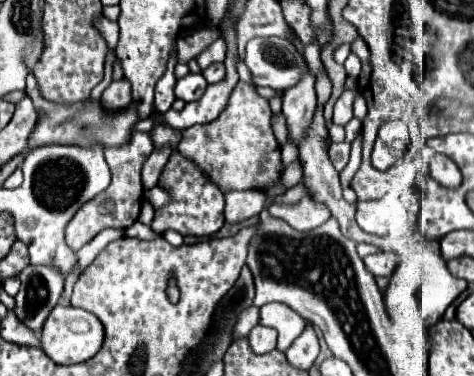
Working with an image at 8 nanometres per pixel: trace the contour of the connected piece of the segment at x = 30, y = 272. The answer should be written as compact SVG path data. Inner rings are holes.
M28 264L18 278L22 286L16 294L16 316L34 332L40 332L48 314L60 300L64 274L56 266Z

